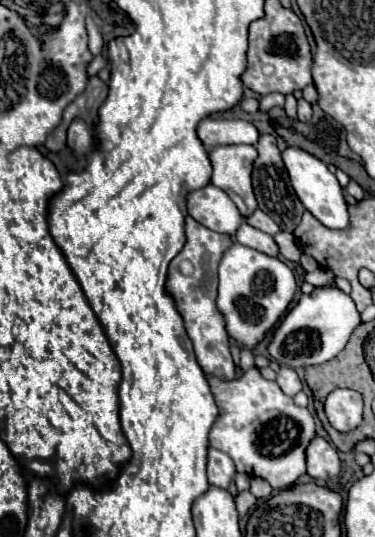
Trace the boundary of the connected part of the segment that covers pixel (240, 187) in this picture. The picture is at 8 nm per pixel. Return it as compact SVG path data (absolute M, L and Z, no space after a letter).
M218 145L208 151L208 159L214 169L212 183L230 195L244 217L256 209L250 181L256 155L254 145Z

